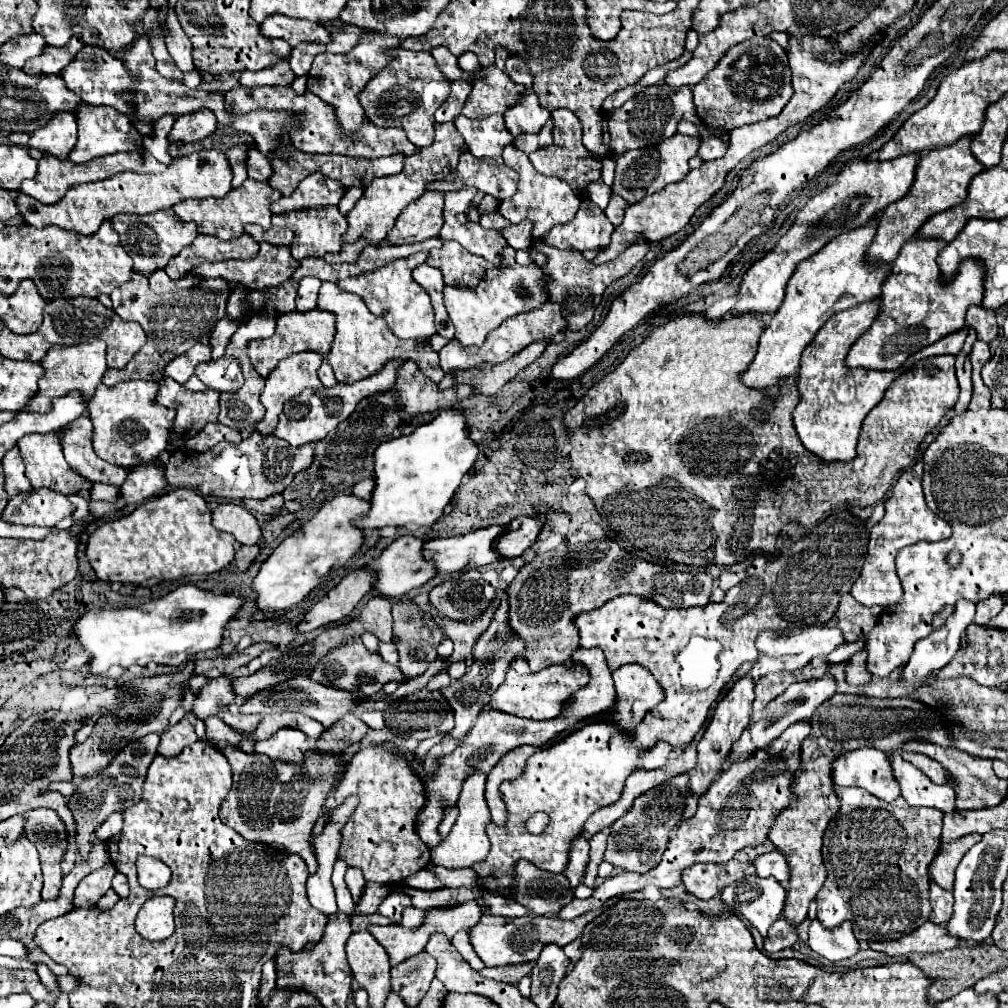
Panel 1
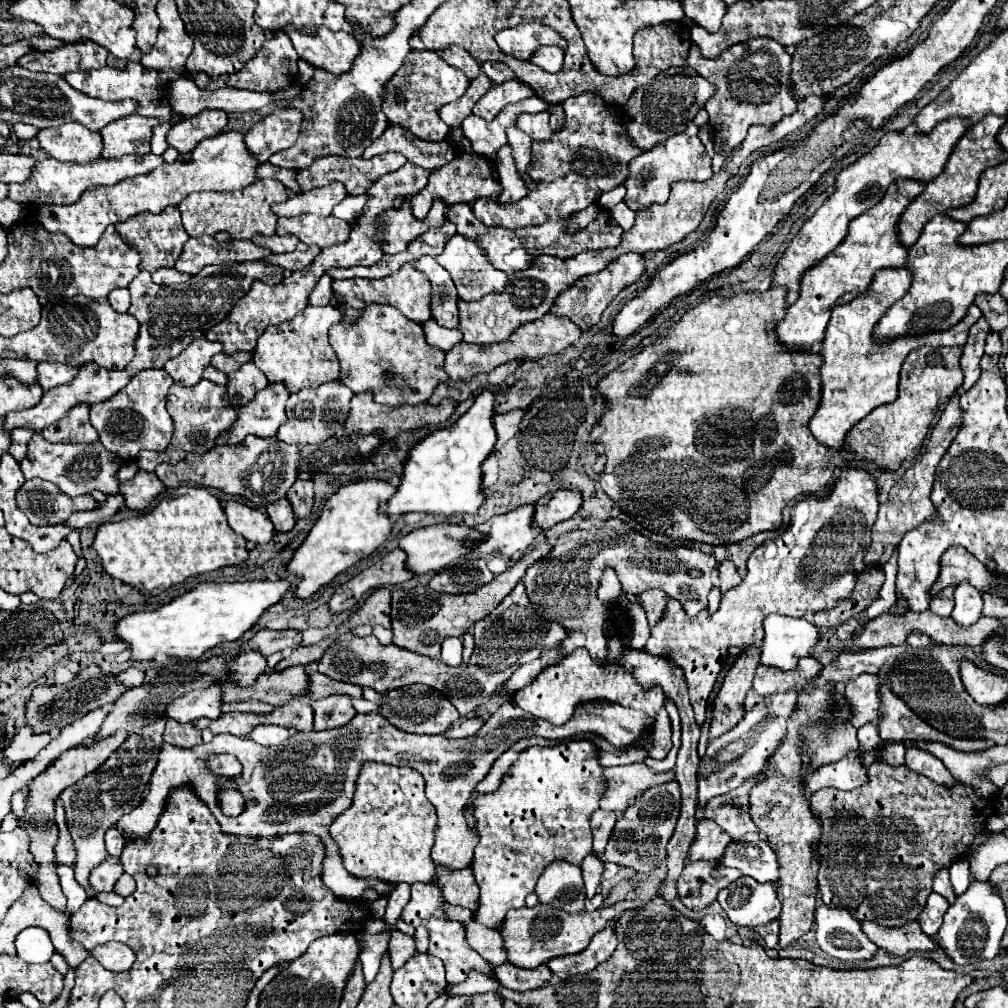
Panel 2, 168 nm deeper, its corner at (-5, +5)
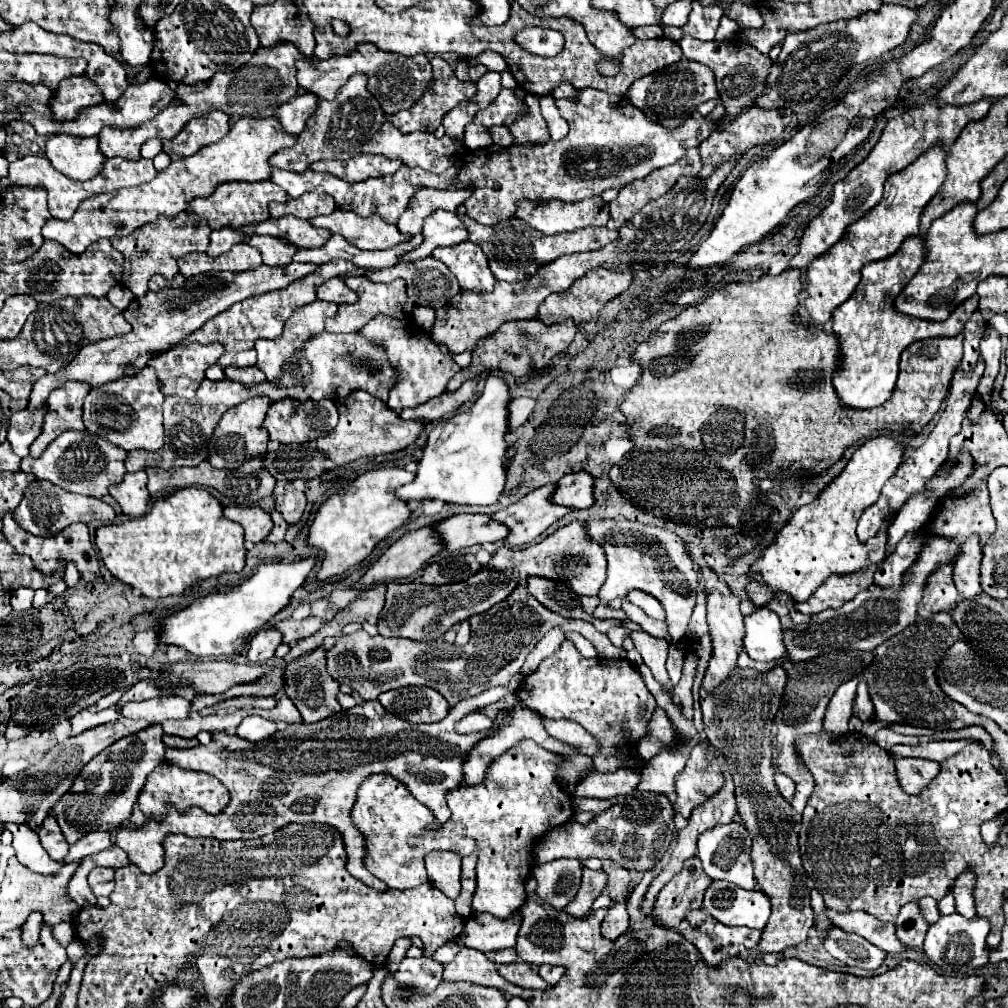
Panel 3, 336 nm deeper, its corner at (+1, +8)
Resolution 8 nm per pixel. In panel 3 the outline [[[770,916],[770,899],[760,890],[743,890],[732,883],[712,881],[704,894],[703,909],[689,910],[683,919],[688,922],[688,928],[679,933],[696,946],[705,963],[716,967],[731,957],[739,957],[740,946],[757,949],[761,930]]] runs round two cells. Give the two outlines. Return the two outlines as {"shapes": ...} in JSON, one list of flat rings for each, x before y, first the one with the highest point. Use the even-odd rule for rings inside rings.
{"shapes":[[[712,881,704,894,703,910,731,927,763,930,771,916,770,899,760,890,743,890,732,883]],[[703,909,689,910,684,916,688,928,680,930,696,946,705,963,716,967,731,957,739,957,740,946,757,949,762,932,747,927,731,927,708,915]]]}

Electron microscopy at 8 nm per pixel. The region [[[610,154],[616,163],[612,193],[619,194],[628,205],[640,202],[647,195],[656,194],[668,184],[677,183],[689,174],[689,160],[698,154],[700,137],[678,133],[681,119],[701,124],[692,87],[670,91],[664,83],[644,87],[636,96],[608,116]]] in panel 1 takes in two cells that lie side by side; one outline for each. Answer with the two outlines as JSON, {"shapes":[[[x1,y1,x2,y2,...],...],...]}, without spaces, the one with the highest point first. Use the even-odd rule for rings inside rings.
{"shapes":[[[664,83,644,87,639,94,627,99,627,102,607,119,611,155,624,154,633,149,650,148,667,140,678,133,677,127,681,119,701,124,693,101,692,87,679,87,676,91,670,91]],[[676,133,650,148,633,149,624,154,612,155,616,163,612,193,619,194,625,202,628,202,628,205,632,205,645,199,647,195,663,190,668,184,683,180,683,177,692,169,689,160,698,154,700,144,700,137]]]}

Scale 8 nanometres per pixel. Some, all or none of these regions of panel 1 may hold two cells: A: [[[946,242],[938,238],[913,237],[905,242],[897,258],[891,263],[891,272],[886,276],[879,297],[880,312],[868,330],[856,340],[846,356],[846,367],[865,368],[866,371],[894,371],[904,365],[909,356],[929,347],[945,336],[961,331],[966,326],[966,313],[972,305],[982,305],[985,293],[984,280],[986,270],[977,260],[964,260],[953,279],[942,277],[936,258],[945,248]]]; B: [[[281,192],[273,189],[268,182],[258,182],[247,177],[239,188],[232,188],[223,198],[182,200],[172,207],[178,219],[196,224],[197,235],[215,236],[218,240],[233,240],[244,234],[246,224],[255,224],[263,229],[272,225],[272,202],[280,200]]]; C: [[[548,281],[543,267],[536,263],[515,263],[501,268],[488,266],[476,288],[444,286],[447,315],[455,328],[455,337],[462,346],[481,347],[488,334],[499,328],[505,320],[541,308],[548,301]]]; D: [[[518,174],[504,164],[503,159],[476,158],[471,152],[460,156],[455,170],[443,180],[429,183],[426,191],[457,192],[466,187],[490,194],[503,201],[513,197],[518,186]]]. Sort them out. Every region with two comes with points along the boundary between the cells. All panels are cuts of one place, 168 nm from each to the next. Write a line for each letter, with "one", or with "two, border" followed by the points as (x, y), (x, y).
A: one
B: one
C: one
D: one

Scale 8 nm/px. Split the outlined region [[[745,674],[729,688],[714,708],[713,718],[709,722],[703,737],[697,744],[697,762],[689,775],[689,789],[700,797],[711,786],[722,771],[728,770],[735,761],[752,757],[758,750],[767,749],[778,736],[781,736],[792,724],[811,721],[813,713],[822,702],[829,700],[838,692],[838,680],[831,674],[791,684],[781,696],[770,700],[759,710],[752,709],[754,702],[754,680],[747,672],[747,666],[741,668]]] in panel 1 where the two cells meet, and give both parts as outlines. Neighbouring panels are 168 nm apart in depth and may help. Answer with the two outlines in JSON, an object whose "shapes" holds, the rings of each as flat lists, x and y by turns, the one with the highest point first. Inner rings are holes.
{"shapes":[[[747,666,741,668,741,672,745,674,742,678,739,678,729,688,729,691,719,700,719,703,714,708,713,718,709,722,703,737,697,744,697,762,694,770,689,775,689,789,692,790,696,796,700,797,711,786,718,775,722,773,722,767,725,765,725,761,728,760,728,756,732,751,733,744,736,743,738,737,745,731,746,725,749,725,749,716,751,715,752,702,754,702,754,680,747,672]],[[825,673,821,677,814,677,811,680,791,684,781,696,770,700,765,707,753,710,749,716,749,725,746,725,745,731,738,737,736,743,733,744,732,751,728,756,728,760,725,761,722,771,728,770,735,761,752,757,758,750,767,749,792,724,811,721,813,713,820,704,829,700,836,692,838,692,838,680,833,675]]]}

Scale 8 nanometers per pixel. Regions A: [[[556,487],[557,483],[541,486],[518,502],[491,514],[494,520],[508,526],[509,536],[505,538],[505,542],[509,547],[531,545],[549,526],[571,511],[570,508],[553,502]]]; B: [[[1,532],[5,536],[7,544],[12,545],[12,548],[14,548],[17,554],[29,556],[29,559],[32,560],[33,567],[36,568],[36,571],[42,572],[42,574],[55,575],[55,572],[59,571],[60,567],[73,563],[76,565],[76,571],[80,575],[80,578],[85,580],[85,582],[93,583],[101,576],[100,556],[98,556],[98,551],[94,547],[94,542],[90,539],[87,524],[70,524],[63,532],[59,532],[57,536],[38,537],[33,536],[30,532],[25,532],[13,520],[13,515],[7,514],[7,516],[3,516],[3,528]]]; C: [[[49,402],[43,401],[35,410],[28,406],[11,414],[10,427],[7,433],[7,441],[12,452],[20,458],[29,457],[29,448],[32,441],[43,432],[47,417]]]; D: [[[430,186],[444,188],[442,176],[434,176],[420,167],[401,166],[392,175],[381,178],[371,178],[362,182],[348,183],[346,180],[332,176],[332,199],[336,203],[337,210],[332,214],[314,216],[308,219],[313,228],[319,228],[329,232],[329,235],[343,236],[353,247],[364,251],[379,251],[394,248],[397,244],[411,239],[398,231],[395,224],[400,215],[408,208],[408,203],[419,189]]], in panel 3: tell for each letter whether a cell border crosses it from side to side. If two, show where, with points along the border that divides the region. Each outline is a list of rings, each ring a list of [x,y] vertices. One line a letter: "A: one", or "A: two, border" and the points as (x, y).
A: one
B: one
C: one
D: two, border (337, 209), (348, 209), (361, 216), (376, 214), (381, 219), (394, 225)

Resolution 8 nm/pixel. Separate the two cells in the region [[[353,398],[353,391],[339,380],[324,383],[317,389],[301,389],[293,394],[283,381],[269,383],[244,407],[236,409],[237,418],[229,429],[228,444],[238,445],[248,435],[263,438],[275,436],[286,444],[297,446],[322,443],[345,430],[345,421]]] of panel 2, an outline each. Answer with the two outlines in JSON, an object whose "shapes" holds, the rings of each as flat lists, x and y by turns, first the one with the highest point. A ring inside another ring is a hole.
{"shapes":[[[341,381,324,383,317,389,301,389,291,394,286,402,287,420,278,428,275,437,286,444,319,444,334,434,345,430,345,421,350,413,354,393]],[[283,381,269,383,258,391,254,399,236,409,237,418,229,429,228,444,238,445,248,435,274,437,287,420,285,408,290,397,291,391]]]}

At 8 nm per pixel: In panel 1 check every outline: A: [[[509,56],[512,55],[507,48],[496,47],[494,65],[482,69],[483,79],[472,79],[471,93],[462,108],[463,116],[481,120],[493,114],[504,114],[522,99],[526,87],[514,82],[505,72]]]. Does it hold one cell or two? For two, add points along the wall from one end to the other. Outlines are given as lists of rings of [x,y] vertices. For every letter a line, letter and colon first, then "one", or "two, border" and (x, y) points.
A: one

